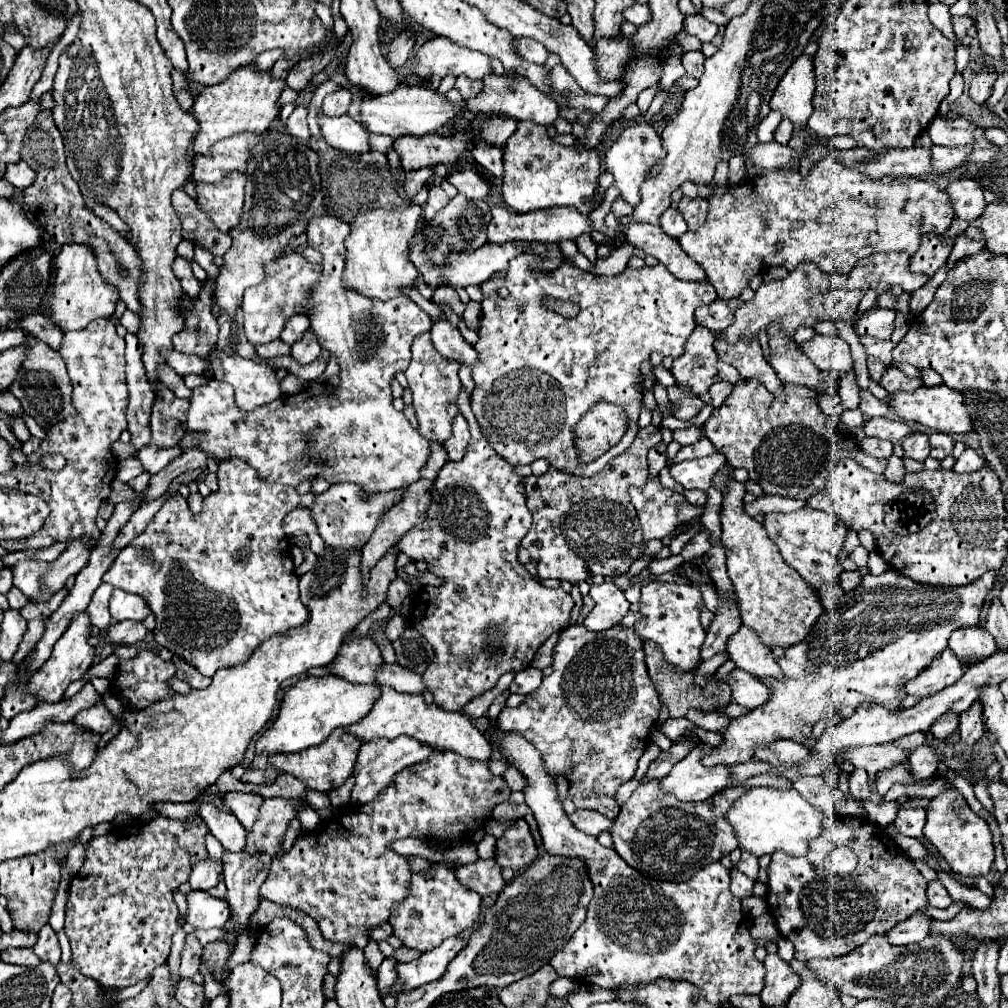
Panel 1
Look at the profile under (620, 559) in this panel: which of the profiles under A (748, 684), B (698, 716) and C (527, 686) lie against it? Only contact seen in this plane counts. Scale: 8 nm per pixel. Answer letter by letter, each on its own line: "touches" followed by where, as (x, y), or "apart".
A: apart
B: apart
C: apart

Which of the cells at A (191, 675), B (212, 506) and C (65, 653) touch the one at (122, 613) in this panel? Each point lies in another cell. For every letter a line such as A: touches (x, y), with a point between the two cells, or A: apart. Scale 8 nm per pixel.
A: apart
B: touches (136, 595)
C: apart

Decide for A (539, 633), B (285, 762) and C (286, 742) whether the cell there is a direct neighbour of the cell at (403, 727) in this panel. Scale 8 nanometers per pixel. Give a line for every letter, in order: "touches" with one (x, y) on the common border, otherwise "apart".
A: touches (445, 709)
B: touches (353, 735)
C: touches (369, 711)

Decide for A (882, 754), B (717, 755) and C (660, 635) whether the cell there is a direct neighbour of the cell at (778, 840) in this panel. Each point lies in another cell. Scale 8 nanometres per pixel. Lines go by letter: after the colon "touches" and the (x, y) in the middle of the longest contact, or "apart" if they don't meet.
A: apart
B: apart
C: apart

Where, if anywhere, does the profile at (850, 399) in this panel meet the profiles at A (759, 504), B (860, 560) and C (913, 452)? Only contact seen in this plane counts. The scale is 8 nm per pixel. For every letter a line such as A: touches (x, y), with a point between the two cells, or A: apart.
A: apart
B: apart
C: apart

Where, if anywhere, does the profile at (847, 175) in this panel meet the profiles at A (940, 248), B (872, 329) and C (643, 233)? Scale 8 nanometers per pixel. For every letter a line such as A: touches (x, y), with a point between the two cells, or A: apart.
A: touches (923, 236)
B: apart
C: touches (693, 260)

